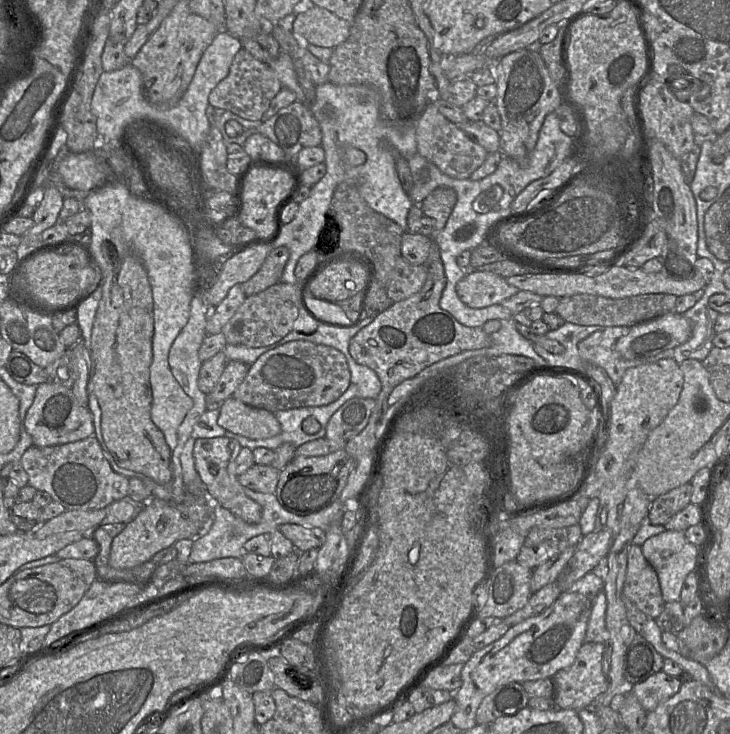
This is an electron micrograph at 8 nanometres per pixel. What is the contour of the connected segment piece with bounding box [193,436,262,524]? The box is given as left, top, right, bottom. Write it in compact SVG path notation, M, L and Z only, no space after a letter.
M199 438L195 440L193 457L195 468L205 486L205 492L213 504L221 505L243 521L256 524L262 517L262 507L249 498L236 475L236 458L241 450L240 443L233 438Z

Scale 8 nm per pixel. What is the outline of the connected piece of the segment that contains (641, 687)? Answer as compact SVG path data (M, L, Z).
M660 671L645 681L635 684L632 693L639 700L643 709L650 712L674 696L680 690L681 685L682 683L677 677Z

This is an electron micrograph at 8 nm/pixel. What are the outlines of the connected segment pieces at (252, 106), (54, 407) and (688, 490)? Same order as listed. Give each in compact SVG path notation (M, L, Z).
M243 47L235 55L229 74L210 93L209 104L214 108L228 110L244 119L262 121L272 99L282 85L271 66L257 60Z
M53 382L38 385L34 401L26 413L24 426L37 447L67 444L95 435L93 415L81 406L72 389Z
M688 482L651 498L648 521L653 525L665 525L675 514L691 503L692 489L691 482Z

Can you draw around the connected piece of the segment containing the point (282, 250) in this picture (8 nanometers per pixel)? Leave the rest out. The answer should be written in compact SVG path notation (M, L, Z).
M287 247L273 248L257 273L242 284L245 295L247 297L255 295L281 282L289 256Z

